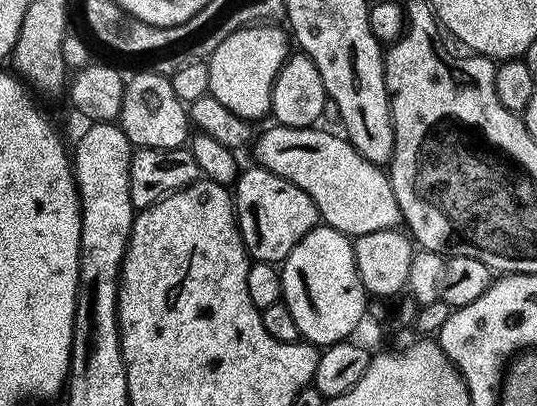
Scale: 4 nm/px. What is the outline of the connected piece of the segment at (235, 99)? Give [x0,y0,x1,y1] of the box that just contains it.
[208,25,292,121]

